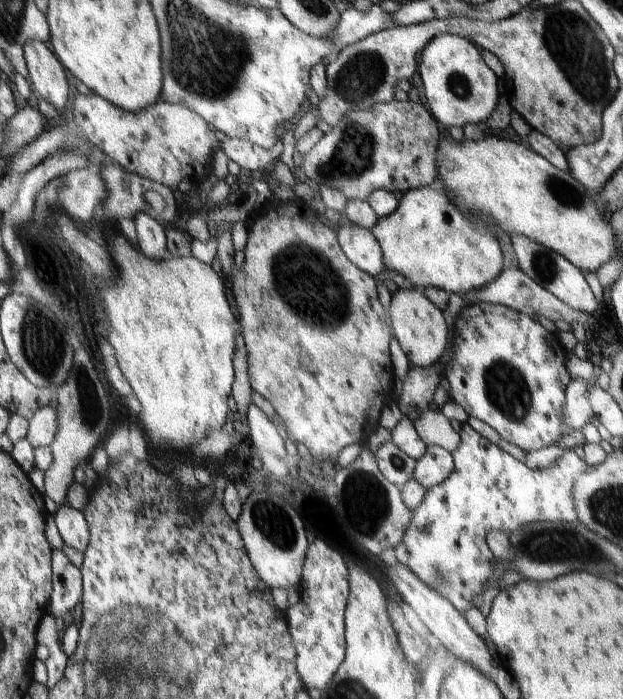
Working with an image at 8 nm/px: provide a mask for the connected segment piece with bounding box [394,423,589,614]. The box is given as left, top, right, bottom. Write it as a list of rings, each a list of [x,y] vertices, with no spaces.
[[[468,423],[463,424],[458,448],[452,453],[454,470],[444,482],[429,488],[422,502],[413,510],[412,520],[404,531],[402,542],[394,547],[396,558],[406,570],[414,572],[432,592],[444,596],[460,614],[474,607],[472,600],[488,590],[488,580],[494,572],[497,559],[486,544],[488,532],[504,532],[510,536],[524,524],[537,522],[576,522],[577,512],[572,498],[572,488],[578,476],[588,472],[588,464],[572,449],[562,454],[552,468],[530,470],[521,461],[488,441]]]

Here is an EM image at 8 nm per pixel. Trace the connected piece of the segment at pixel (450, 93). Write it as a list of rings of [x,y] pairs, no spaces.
[[[446,33],[434,36],[420,53],[418,74],[422,78],[424,94],[428,100],[432,116],[447,129],[451,126],[463,128],[465,124],[486,121],[490,114],[494,112],[498,96],[501,95],[499,93],[501,90],[499,86],[501,79],[486,65],[484,58],[480,55],[478,45],[458,35]]]

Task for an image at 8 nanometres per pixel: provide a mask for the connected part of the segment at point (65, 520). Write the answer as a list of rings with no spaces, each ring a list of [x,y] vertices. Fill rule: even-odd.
[[[68,504],[59,505],[53,513],[64,544],[83,553],[89,543],[89,528],[84,514]]]

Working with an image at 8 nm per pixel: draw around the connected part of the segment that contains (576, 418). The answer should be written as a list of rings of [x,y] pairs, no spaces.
[[[571,378],[564,390],[565,401],[562,414],[564,414],[564,422],[570,428],[574,428],[574,431],[583,430],[594,417],[592,406],[588,400],[588,390],[590,390],[590,384],[580,378]]]

